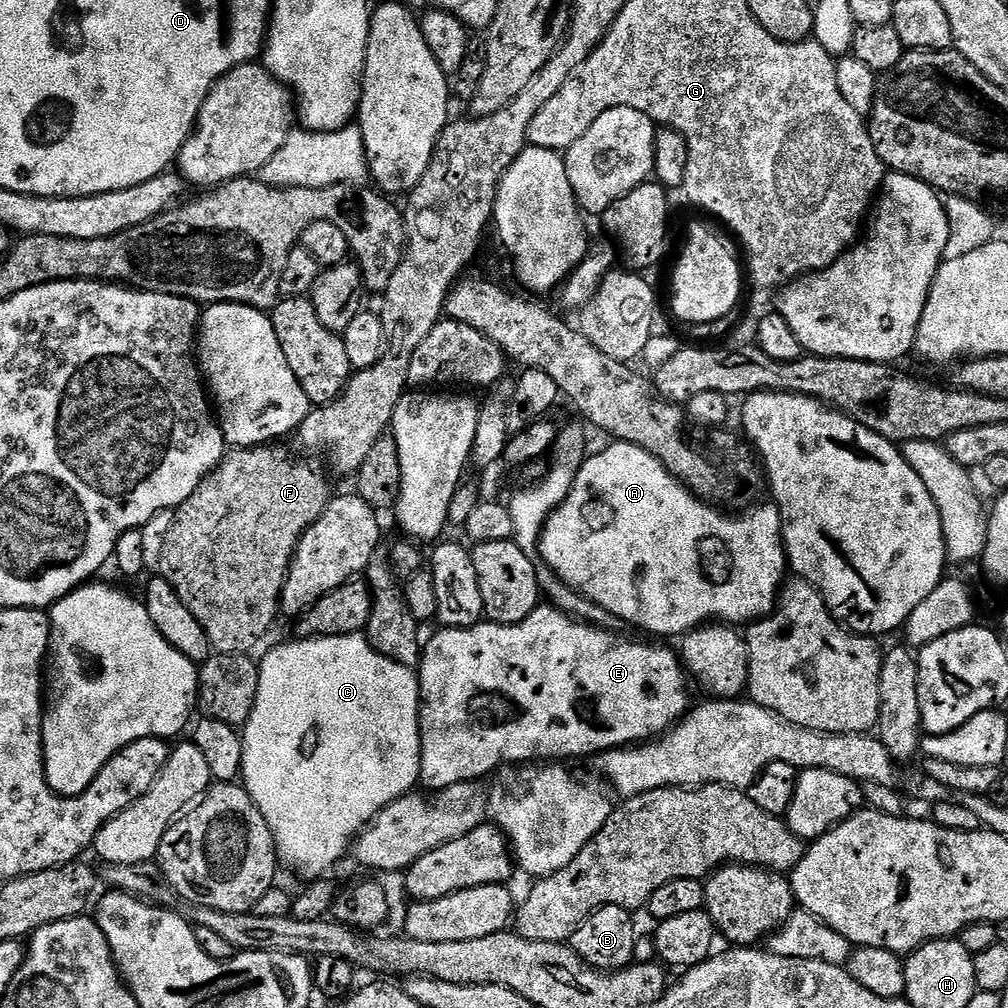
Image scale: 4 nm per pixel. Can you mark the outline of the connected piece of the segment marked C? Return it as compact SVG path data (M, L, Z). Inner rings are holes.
M357 634L354 636L317 636L315 638L296 638L293 639L293 644L280 644L277 648L272 648L264 656L264 661L259 661L258 667L260 669L260 677L258 678L258 694L256 695L256 701L254 702L254 710L250 714L247 724L242 729L242 739L244 745L242 746L242 766L240 767L240 776L242 777L242 787L250 794L250 798L254 802L254 806L262 814L262 818L270 826L272 831L272 837L276 843L276 855L279 863L284 864L288 868L293 868L300 876L305 876L305 881L311 882L317 878L323 877L340 859L344 856L344 851L349 851L350 845L355 841L356 837L360 835L360 832L364 827L374 819L377 814L387 804L393 804L394 801L400 799L402 796L409 795L413 791L412 787L417 787L420 778L420 681L417 673L413 669L396 664L392 660L386 659L384 656L380 656L373 650L372 645L368 643L367 639L363 635Z

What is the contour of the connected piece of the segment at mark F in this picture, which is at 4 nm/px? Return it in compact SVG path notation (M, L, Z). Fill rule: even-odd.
M261 446L259 448L242 448L229 451L224 459L220 461L220 465L204 477L204 481L198 486L198 490L194 490L194 494L190 494L190 498L186 498L186 502L182 502L180 507L172 512L172 525L166 534L166 542L162 546L162 554L158 565L159 575L172 587L176 597L186 606L186 610L190 610L190 614L200 623L209 645L220 654L247 653L252 650L248 648L254 647L267 634L268 627L276 620L280 591L284 588L284 579L288 576L289 565L292 564L292 554L295 552L297 545L300 544L304 531L314 522L318 522L322 510L326 510L330 499L328 482L324 478L325 469L323 467L320 467L320 469L311 464L311 462L314 462L308 458L288 461L287 450L276 447L280 446Z

